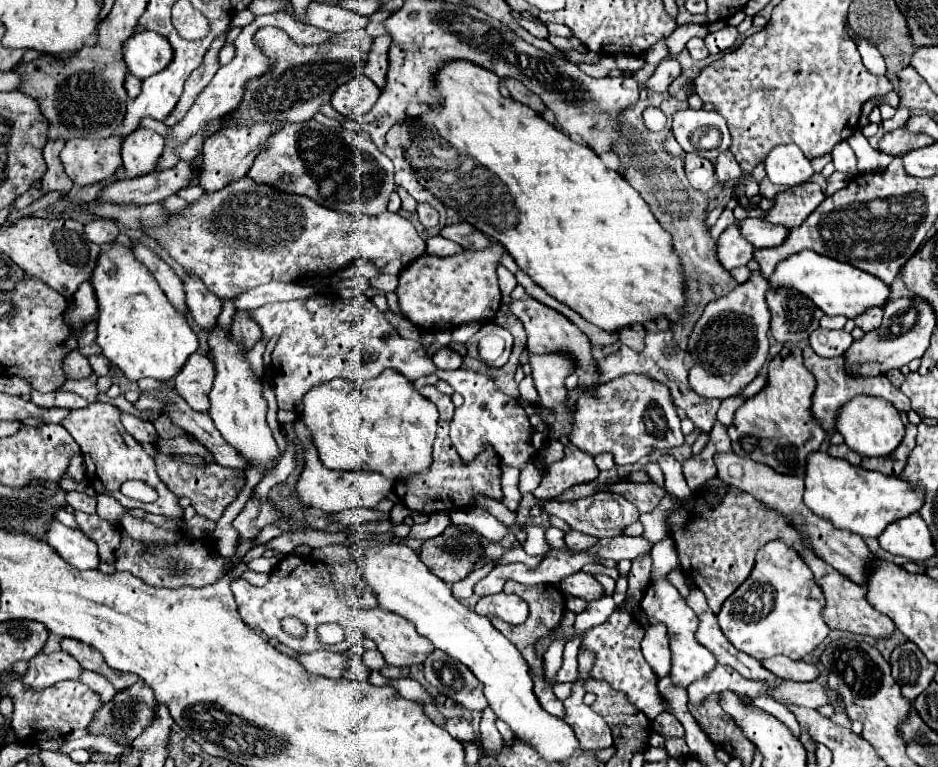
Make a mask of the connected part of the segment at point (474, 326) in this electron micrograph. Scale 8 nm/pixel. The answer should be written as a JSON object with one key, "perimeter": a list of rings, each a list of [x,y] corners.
{"perimeter":[[[467,322],[467,324],[461,324],[461,326],[453,328],[451,340],[453,342],[459,342],[459,344],[465,344],[481,326],[483,326],[483,322]]]}

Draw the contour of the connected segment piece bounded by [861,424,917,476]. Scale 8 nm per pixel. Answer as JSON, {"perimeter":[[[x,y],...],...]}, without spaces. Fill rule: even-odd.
{"perimeter":[[[907,424],[907,434],[901,442],[901,446],[891,454],[891,456],[885,456],[885,458],[863,458],[865,462],[861,462],[861,468],[865,470],[877,470],[881,474],[893,474],[893,476],[899,476],[907,464],[907,458],[911,454],[911,450],[915,448],[915,436],[917,436],[917,426],[913,424]]]}

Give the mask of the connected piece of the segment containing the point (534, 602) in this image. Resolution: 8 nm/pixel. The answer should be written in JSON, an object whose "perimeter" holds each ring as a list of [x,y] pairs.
{"perimeter":[[[507,582],[507,584],[505,584],[505,592],[507,592],[507,594],[517,594],[517,596],[521,596],[521,598],[529,604],[529,612],[531,612],[531,614],[529,614],[527,622],[523,622],[523,624],[519,624],[519,626],[505,624],[505,622],[501,622],[501,620],[497,620],[497,618],[491,618],[491,620],[497,622],[497,630],[503,632],[503,636],[507,636],[507,640],[511,640],[511,642],[519,648],[521,656],[527,660],[527,664],[529,664],[529,668],[533,670],[533,674],[543,676],[543,658],[535,652],[535,644],[537,644],[543,636],[551,636],[551,632],[555,630],[555,624],[559,624],[559,620],[561,620],[561,616],[563,616],[563,612],[565,612],[565,594],[563,594],[557,586],[553,586],[553,584],[525,586],[525,584],[519,584],[519,582]]]}

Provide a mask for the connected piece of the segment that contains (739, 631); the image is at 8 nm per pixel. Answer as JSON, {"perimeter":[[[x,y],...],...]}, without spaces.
{"perimeter":[[[771,540],[759,548],[749,578],[725,600],[717,620],[727,640],[757,660],[777,654],[801,660],[829,634],[829,626],[821,618],[823,606],[823,590],[815,584],[803,558],[783,540]]]}

